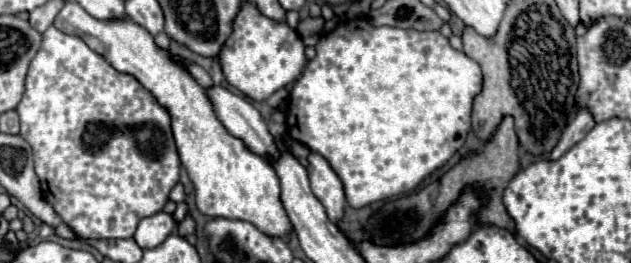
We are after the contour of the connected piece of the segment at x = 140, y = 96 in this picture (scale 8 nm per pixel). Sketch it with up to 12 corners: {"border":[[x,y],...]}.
{"border":[[50,26],[20,136],[78,238],[132,238],[178,184],[170,114]]}

